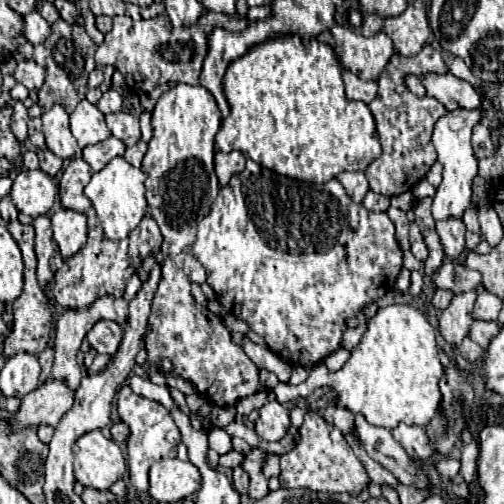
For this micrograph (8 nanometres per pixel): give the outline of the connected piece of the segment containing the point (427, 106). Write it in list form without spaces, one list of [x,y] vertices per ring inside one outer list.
[[[430,44],[422,48],[422,52],[414,58],[406,58],[396,54],[390,64],[386,66],[384,74],[378,80],[378,96],[368,104],[368,108],[374,114],[380,144],[382,144],[382,156],[374,160],[366,168],[366,178],[370,182],[370,190],[384,194],[384,196],[396,196],[402,192],[412,190],[412,186],[426,176],[430,166],[436,162],[436,150],[432,146],[430,130],[434,128],[434,122],[446,114],[446,108],[436,98],[418,98],[404,86],[406,74],[416,74],[422,78],[422,74],[438,72],[444,74],[448,66],[444,64],[438,50],[434,50]]]

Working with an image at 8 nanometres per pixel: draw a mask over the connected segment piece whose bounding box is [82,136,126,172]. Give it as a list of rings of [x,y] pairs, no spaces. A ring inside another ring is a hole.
[[[110,136],[110,138],[104,140],[104,142],[98,142],[98,144],[94,144],[94,146],[86,146],[86,148],[82,150],[82,158],[90,164],[92,172],[98,172],[98,170],[102,170],[112,158],[122,156],[124,150],[126,150],[124,142],[118,140],[118,138],[114,138],[114,136]]]

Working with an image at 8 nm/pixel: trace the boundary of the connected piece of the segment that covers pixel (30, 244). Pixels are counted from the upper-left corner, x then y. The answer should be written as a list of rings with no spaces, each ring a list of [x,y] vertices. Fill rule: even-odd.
[[[18,222],[18,232],[16,232],[16,242],[22,250],[22,258],[26,264],[24,270],[24,290],[22,294],[14,300],[14,326],[10,336],[4,338],[2,352],[6,358],[14,356],[18,350],[28,352],[28,354],[40,354],[48,340],[50,340],[50,330],[52,330],[52,310],[50,310],[50,300],[44,294],[44,288],[36,280],[36,254],[34,254],[34,228],[32,226],[22,226]]]

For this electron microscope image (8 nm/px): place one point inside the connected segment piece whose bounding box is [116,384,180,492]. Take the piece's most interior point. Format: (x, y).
(153, 435)

